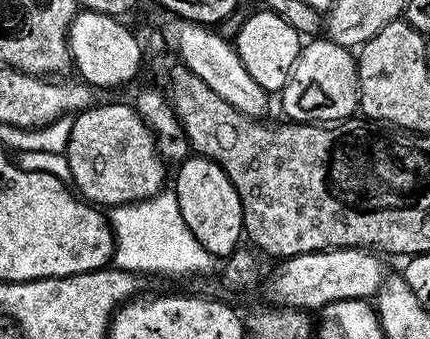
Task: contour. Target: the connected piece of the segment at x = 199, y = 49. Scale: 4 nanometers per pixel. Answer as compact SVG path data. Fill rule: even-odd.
M183 20L175 23L172 30L172 42L180 53L179 61L184 67L192 70L198 79L204 81L226 102L238 110L238 112L253 120L263 119L268 110L269 91L264 90L258 84L254 84L254 76L246 72L238 52L233 43L223 33L215 29Z

